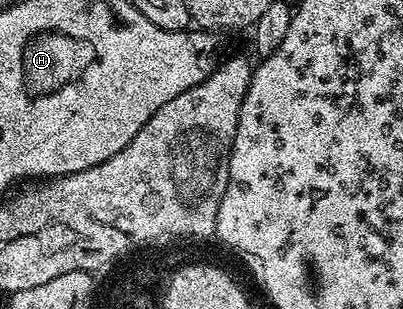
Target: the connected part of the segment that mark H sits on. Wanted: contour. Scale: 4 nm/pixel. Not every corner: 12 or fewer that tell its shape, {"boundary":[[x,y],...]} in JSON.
{"boundary":[[33,30],[21,46],[25,106],[85,82],[93,38]]}

